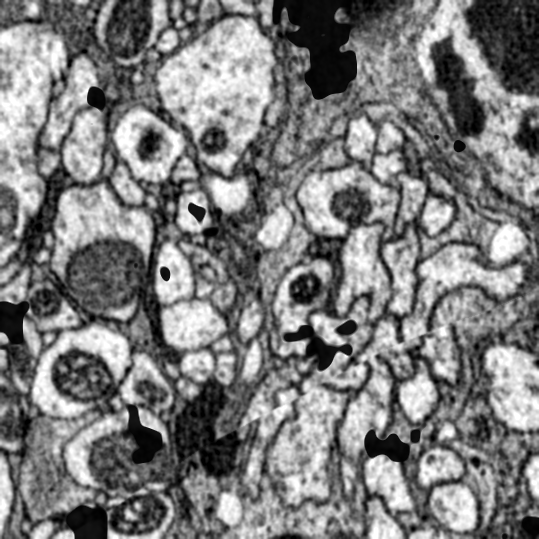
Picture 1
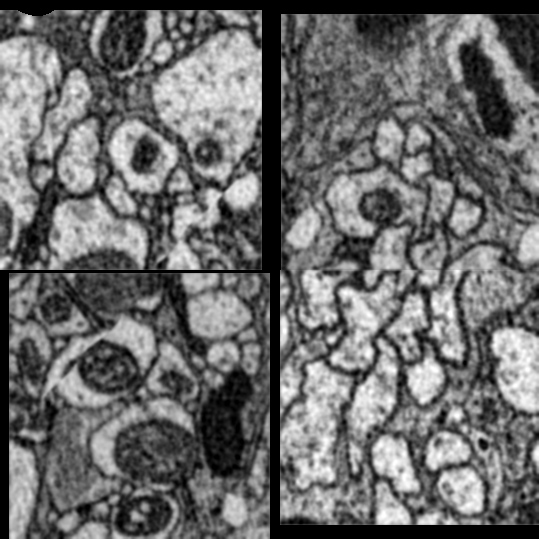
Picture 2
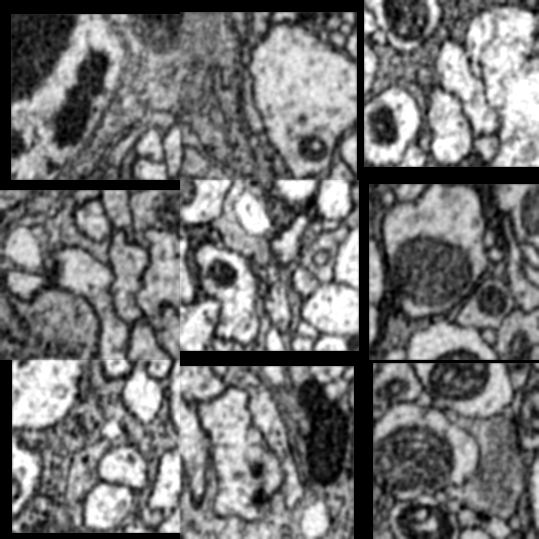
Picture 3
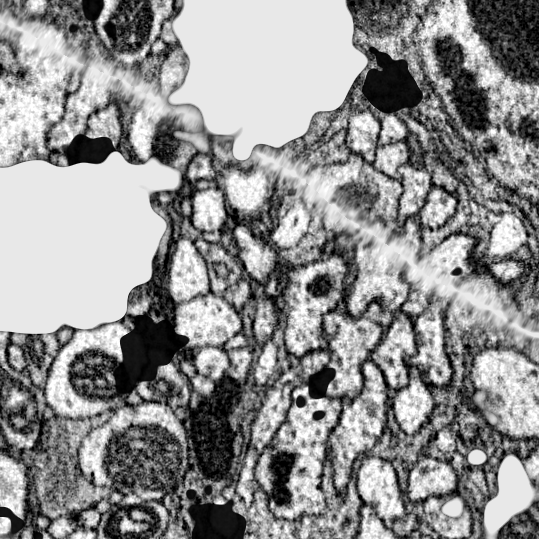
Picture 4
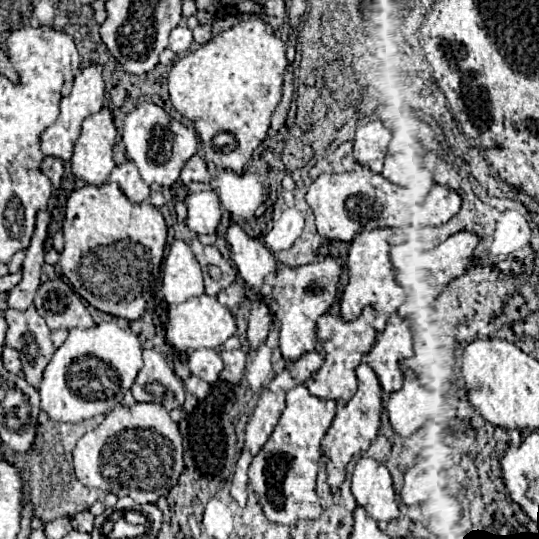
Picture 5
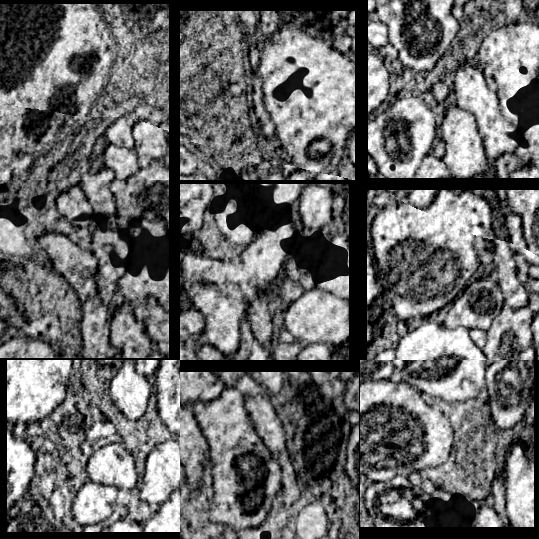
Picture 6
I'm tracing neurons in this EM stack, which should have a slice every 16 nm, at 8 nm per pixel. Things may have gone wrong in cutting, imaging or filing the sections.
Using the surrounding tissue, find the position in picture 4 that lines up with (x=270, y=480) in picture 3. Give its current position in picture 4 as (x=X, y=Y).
(x=269, y=477)

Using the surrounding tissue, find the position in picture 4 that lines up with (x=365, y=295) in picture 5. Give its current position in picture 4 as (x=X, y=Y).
(x=370, y=292)

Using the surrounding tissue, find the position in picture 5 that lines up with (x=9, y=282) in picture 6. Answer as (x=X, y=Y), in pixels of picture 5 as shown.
(x=507, y=281)

